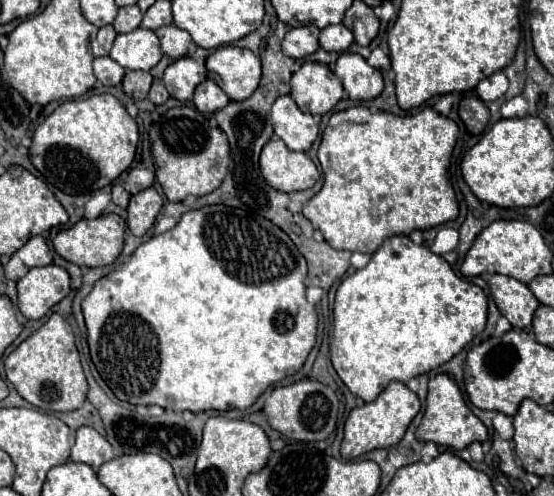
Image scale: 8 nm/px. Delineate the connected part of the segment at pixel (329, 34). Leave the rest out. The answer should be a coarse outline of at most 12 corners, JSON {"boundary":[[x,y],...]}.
{"boundary":[[343,24],[321,30],[319,44],[327,52],[345,52],[353,34]]}

